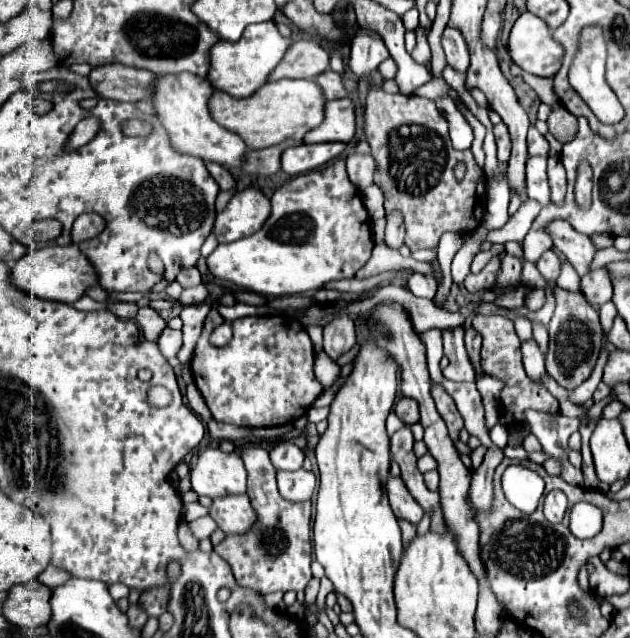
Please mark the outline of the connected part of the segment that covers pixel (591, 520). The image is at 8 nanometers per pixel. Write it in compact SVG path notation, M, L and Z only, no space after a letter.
M576 503L570 511L570 533L578 539L590 539L602 529L602 511L592 503Z

